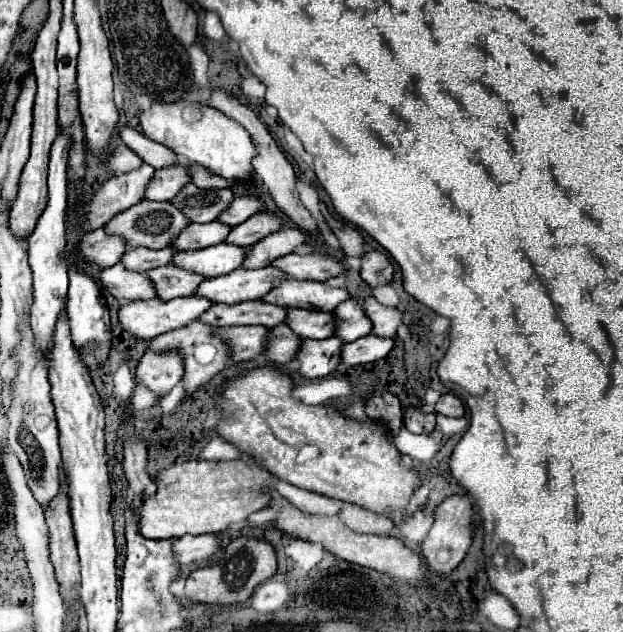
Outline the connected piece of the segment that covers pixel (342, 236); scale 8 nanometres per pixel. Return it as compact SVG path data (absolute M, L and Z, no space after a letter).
M321 202L321 212L323 212L329 228L337 236L339 246L345 252L345 256L361 256L363 254L363 238L357 232L357 228L351 226L351 224L347 224L347 222L341 222L341 220L333 218L333 214L327 212L327 206L323 202Z

